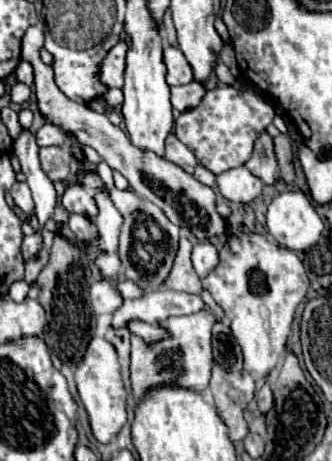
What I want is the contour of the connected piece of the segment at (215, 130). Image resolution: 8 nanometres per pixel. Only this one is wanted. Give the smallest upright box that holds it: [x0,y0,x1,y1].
[175,86,273,176]

